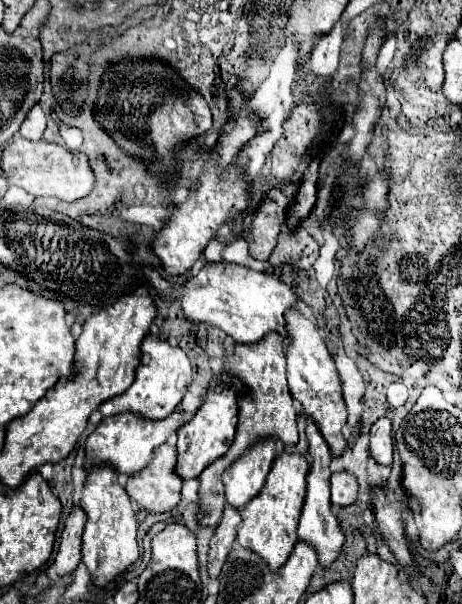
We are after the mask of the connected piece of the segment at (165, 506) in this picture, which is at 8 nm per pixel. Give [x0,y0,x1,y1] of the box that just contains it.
[126,444,182,512]

